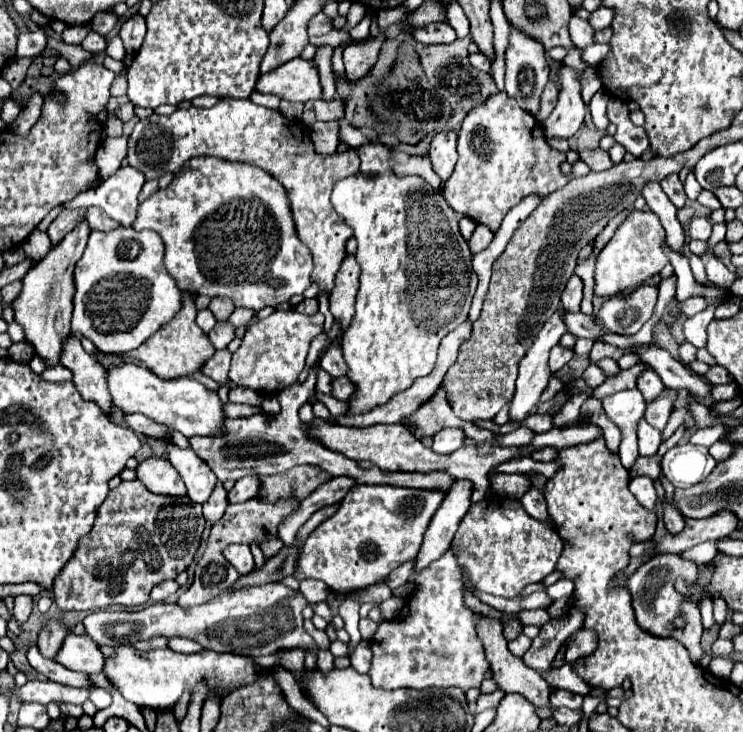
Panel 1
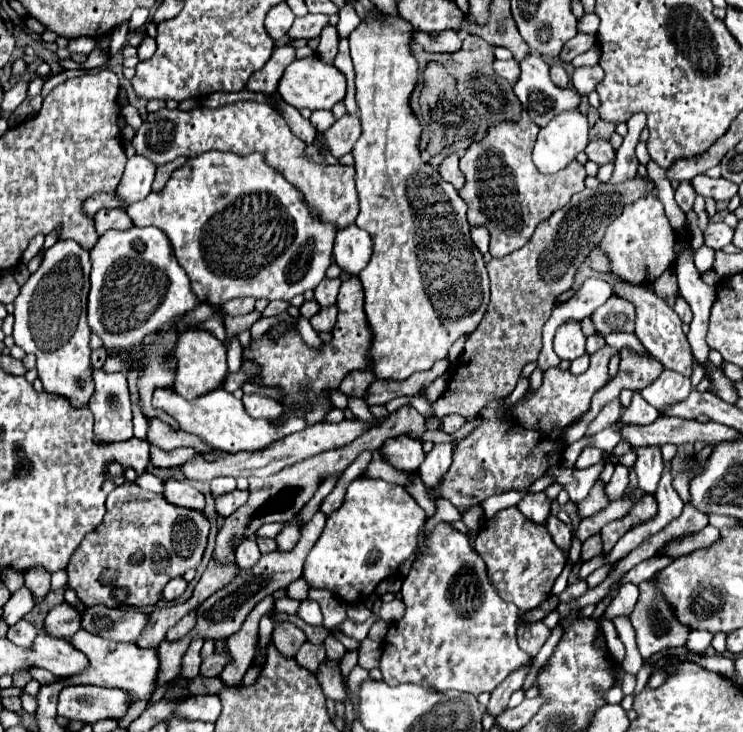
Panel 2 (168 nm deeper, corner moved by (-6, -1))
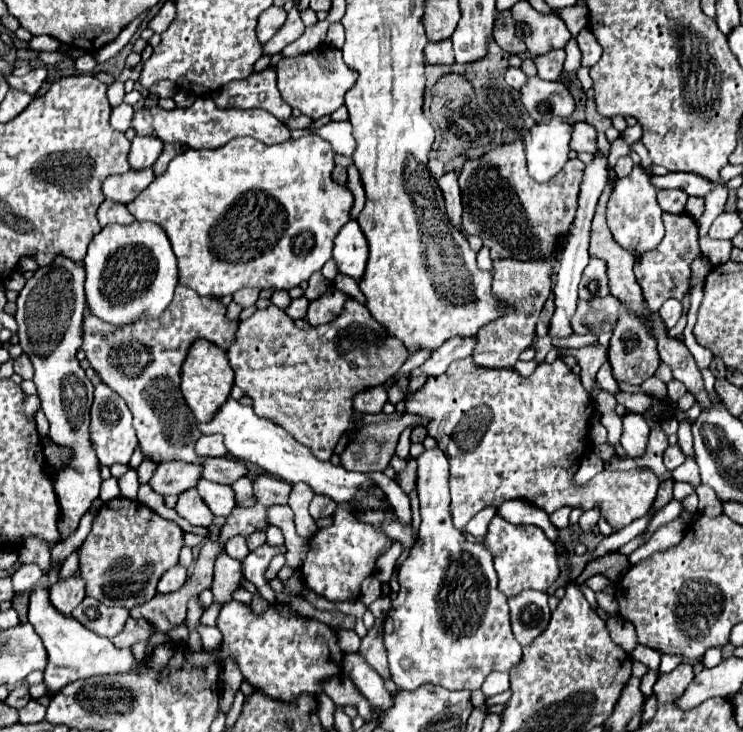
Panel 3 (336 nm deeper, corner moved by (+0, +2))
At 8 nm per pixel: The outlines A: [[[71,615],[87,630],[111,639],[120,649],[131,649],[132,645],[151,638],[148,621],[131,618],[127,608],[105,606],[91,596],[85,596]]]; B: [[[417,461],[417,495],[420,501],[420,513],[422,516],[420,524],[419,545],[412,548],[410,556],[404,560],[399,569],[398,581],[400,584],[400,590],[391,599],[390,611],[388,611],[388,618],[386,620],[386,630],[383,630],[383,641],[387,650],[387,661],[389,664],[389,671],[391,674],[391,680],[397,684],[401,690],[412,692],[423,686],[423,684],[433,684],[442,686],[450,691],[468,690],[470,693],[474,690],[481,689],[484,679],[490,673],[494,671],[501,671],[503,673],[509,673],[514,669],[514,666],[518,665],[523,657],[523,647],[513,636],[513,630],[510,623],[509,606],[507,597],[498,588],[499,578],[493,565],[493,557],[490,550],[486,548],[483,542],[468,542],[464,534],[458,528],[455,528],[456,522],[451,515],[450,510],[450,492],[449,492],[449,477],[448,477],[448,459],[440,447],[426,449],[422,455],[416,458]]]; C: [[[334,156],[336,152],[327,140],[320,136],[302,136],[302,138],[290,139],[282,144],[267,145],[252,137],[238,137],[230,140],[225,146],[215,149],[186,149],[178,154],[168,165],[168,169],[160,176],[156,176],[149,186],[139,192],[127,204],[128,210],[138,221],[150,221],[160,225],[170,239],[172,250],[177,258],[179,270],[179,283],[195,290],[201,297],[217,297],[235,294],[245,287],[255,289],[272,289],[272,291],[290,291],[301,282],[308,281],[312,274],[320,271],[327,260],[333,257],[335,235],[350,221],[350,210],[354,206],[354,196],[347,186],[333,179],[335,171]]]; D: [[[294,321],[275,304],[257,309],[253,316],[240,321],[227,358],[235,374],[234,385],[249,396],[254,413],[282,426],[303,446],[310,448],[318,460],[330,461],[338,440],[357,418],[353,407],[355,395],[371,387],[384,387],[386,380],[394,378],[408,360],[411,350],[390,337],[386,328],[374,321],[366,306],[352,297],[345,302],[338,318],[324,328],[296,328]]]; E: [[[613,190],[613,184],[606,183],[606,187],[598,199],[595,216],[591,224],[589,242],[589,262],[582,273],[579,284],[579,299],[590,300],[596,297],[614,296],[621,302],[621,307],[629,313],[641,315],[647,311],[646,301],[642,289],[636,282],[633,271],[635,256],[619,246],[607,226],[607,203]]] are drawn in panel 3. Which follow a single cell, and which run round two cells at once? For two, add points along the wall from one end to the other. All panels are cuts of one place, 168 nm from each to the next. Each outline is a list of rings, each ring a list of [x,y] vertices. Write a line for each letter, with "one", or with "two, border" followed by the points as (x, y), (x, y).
A: two, border (129, 617), (125, 621), (121, 632), (110, 638)
B: one
C: one
D: one
E: two, border (589, 255), (599, 257), (605, 262), (610, 294)

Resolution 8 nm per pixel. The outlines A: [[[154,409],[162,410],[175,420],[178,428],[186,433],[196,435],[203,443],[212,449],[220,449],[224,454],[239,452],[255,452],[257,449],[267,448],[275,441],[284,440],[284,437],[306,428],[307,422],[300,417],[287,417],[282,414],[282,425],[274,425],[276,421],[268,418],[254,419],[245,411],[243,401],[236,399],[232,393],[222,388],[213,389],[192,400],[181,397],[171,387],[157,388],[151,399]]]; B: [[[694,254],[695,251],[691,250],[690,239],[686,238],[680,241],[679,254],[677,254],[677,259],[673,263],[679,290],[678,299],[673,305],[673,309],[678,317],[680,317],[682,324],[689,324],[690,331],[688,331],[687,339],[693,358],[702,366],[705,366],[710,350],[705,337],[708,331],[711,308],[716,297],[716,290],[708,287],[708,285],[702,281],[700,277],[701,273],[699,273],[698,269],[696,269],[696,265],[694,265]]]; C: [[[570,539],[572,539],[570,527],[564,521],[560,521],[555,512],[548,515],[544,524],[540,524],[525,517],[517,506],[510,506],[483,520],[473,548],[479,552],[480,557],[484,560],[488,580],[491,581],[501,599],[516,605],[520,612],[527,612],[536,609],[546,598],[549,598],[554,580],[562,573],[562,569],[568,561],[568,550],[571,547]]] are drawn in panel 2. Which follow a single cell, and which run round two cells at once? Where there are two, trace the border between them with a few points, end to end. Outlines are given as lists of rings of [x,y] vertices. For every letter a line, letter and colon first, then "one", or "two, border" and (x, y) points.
A: one
B: two, border (678, 295), (687, 302), (691, 310), (692, 318), (688, 323)
C: two, border (544, 524), (544, 527), (555, 543), (567, 551)

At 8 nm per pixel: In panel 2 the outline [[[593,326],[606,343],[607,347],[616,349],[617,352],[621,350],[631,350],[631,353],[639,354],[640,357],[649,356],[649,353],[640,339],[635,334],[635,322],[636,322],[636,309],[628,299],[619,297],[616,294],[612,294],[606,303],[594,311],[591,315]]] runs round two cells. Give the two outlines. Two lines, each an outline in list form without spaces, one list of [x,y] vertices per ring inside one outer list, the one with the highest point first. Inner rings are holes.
[[[612,294],[606,303],[591,315],[599,334],[635,333],[636,309],[628,299]]]
[[[615,332],[602,334],[602,337],[606,346],[616,349],[617,352],[631,350],[631,353],[639,354],[640,357],[649,356],[647,349],[643,347],[635,333]]]

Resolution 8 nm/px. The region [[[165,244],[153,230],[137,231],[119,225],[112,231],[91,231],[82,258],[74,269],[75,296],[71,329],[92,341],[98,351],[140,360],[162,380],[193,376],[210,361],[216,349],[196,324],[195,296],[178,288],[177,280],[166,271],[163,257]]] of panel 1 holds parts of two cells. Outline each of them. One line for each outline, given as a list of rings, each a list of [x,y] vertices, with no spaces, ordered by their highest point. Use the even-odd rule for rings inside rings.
[[[119,225],[112,231],[91,231],[83,256],[74,269],[72,333],[92,341],[100,352],[120,356],[121,353],[134,351],[157,330],[170,323],[182,309],[183,291],[178,288],[177,280],[166,271],[164,253],[165,244],[153,230],[137,231]]]
[[[183,292],[182,309],[174,316],[170,323],[166,323],[163,328],[157,330],[153,336],[143,342],[134,351],[121,353],[121,357],[140,360],[145,368],[149,368],[158,378],[162,380],[176,380],[184,376],[193,376],[195,372],[201,371],[202,366],[210,361],[216,349],[209,340],[209,335],[205,334],[198,324],[196,324],[195,296]]]

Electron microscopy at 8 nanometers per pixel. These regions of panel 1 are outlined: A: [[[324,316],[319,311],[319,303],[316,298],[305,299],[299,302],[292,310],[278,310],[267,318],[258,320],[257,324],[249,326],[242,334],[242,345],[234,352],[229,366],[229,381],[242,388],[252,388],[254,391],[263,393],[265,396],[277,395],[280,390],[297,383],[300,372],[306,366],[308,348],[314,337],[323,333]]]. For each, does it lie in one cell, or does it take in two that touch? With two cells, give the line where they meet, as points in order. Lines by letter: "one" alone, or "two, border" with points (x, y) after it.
A: two, border (293, 309), (307, 314), (319, 311)

